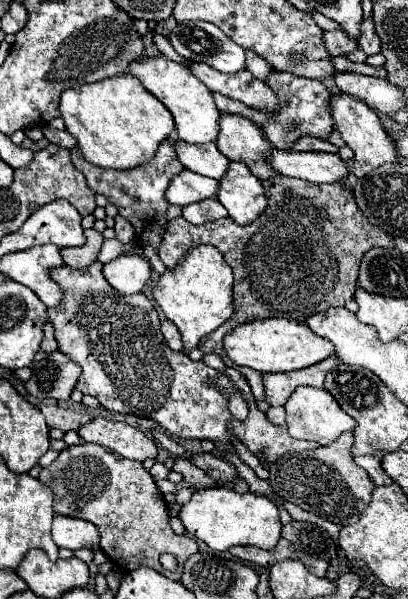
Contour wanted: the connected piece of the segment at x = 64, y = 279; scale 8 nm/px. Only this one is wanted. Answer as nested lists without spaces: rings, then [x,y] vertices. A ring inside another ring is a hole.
[[[94,262],[84,270],[60,266],[52,268],[50,274],[64,290],[60,306],[54,310],[48,308],[48,318],[56,328],[58,348],[72,356],[82,368],[76,388],[86,396],[98,398],[106,410],[150,418],[170,436],[210,440],[222,448],[222,452],[232,448],[234,434],[260,458],[260,462],[266,464],[276,462],[286,452],[300,452],[318,446],[316,442],[290,438],[286,426],[272,424],[266,414],[258,410],[246,378],[238,370],[226,368],[226,374],[240,388],[250,406],[250,416],[244,422],[238,422],[228,412],[224,394],[212,384],[216,370],[202,360],[190,360],[184,352],[174,352],[160,332],[160,320],[152,300],[146,294],[118,294],[106,282],[100,262]]]

